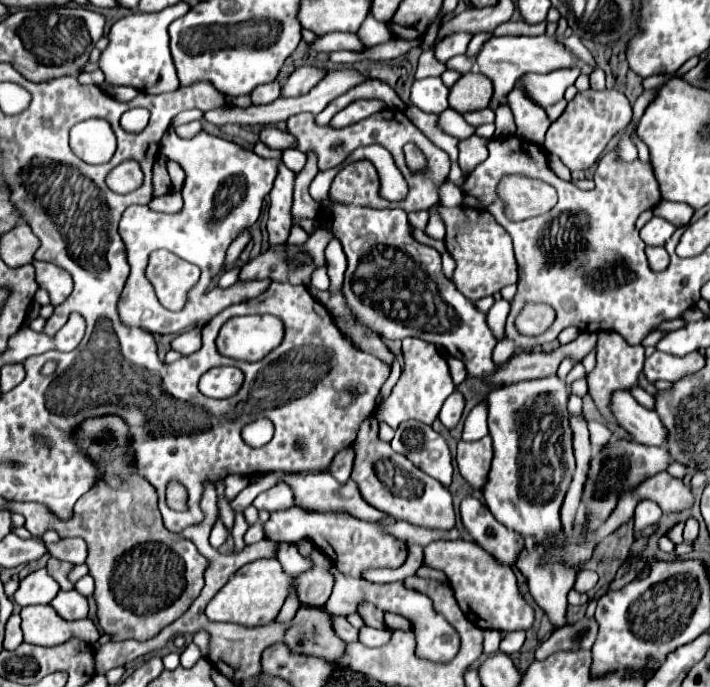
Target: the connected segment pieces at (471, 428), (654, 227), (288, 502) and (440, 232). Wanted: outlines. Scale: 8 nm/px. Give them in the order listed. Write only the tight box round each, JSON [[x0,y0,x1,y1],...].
[[463,402,487,442],[641,216,675,246],[253,484,297,512],[425,206,445,240]]

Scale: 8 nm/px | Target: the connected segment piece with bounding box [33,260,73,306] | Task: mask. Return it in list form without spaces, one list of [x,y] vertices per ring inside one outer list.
[[[35,260],[33,266],[37,270],[37,284],[49,292],[51,304],[53,306],[61,304],[73,290],[71,276],[63,268],[57,268],[55,264],[45,264],[45,262]]]

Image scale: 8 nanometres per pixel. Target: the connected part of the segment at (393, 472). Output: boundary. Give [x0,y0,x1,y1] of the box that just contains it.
[351,416,455,530]

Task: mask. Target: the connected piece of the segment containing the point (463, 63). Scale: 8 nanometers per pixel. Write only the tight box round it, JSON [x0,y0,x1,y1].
[446,54,476,74]

